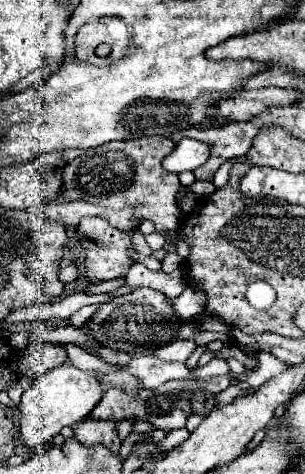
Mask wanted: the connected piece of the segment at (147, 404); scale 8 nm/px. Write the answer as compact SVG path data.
M211 377L211 379L185 379L185 381L167 381L157 389L141 389L139 395L127 395L127 391L119 391L119 387L111 387L103 399L97 403L97 407L91 411L87 419L115 419L115 421L125 421L125 419L139 419L147 421L157 429L173 431L185 427L185 421L191 413L189 409L189 391L195 387L203 387L207 397L217 395L223 389L229 387L229 377Z

